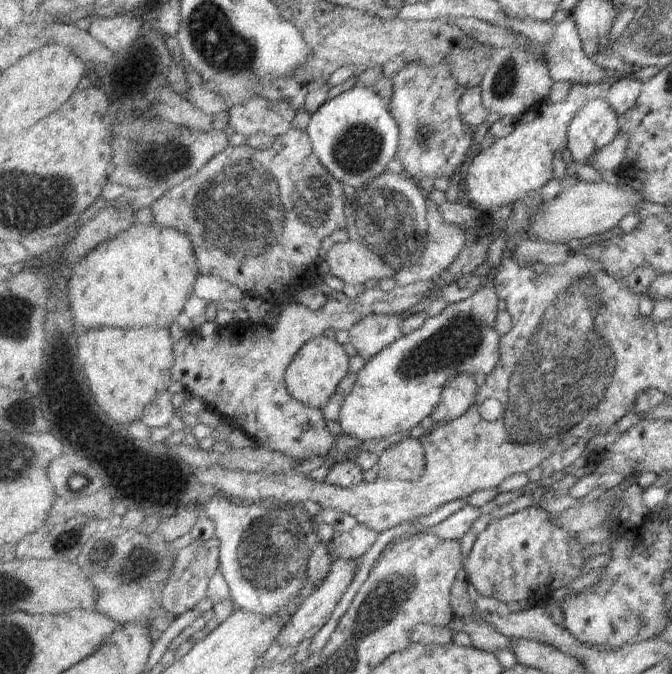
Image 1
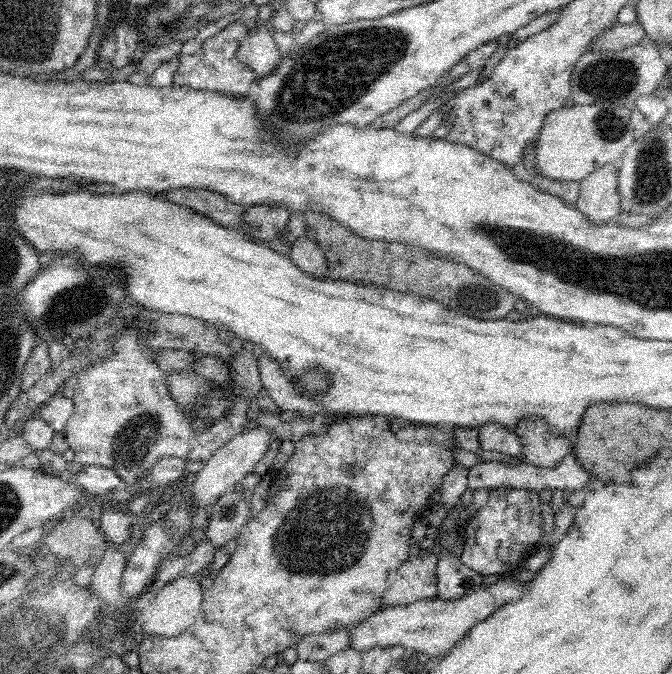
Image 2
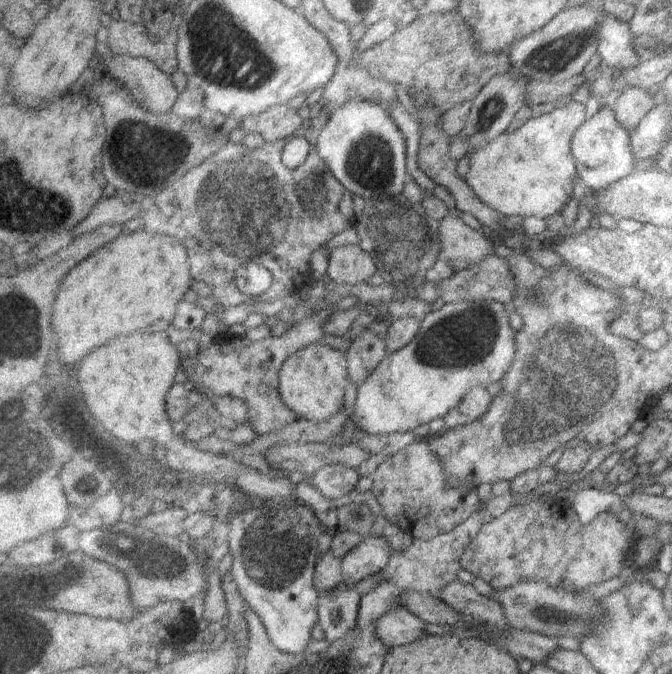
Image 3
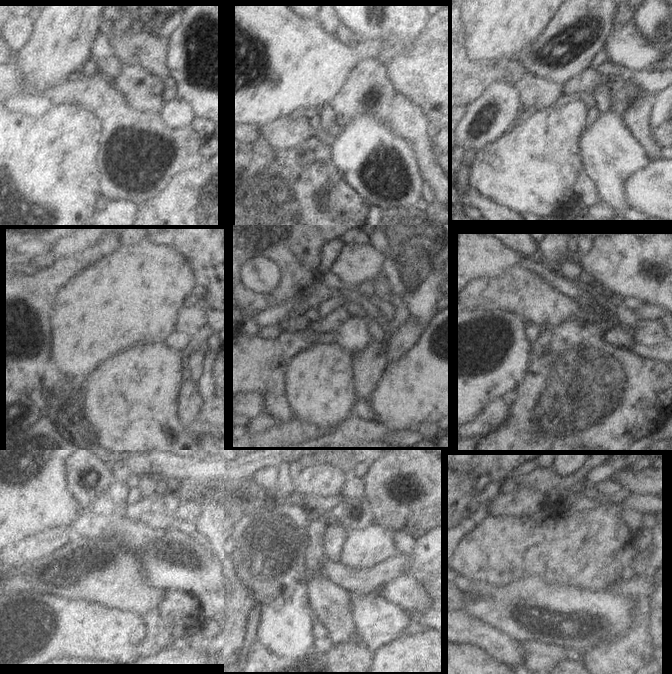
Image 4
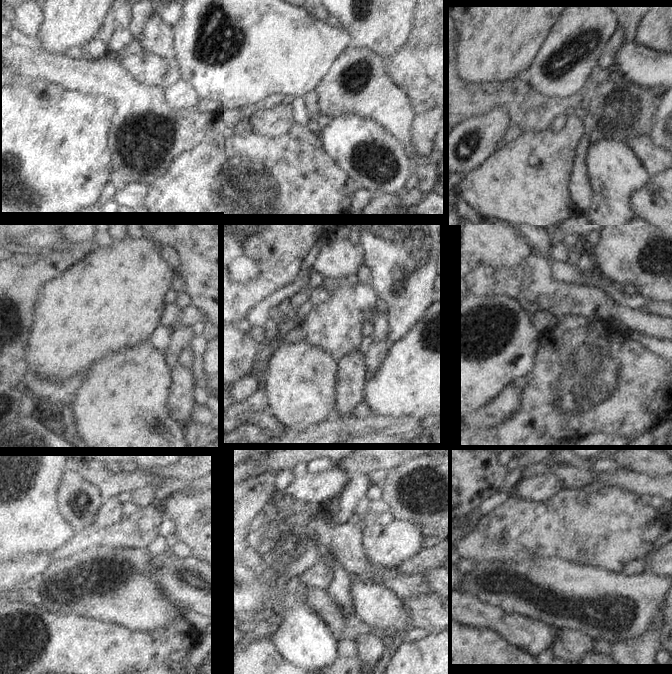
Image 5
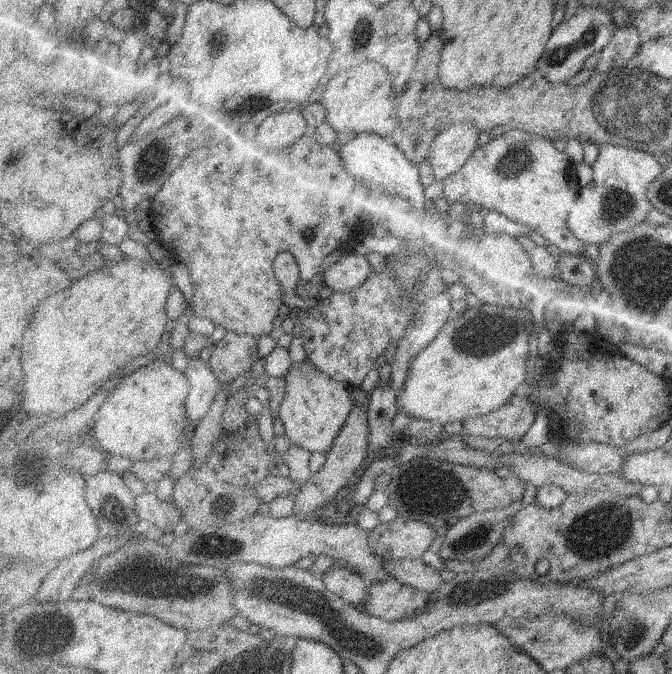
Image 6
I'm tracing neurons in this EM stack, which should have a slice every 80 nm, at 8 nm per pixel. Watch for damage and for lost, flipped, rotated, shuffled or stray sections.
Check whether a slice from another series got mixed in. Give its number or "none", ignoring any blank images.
2

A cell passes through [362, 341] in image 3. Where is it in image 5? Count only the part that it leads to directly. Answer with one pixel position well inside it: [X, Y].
[352, 370]

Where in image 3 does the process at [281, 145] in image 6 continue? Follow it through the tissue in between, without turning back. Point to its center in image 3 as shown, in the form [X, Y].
[282, 121]

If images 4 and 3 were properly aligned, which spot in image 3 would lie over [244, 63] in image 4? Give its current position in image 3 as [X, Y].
[233, 57]

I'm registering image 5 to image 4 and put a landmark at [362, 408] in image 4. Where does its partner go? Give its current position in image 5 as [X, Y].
[346, 404]

